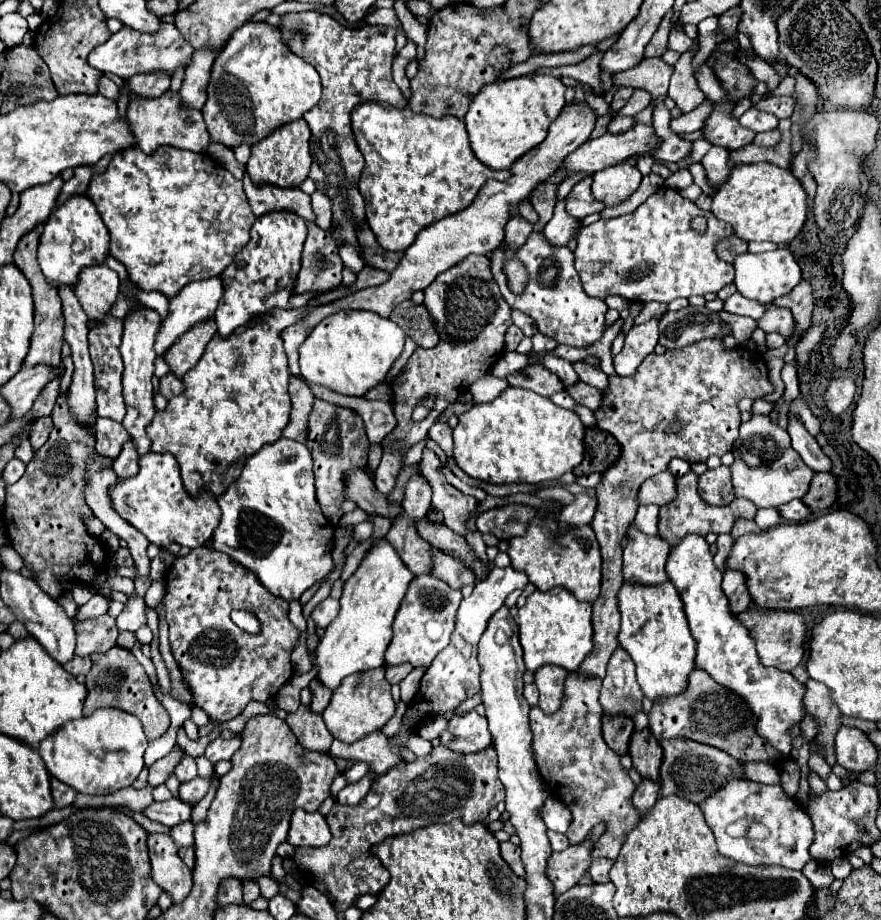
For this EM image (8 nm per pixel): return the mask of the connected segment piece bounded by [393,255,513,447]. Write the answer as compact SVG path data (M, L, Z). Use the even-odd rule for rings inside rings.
M469 255L455 267L437 275L437 279L425 289L423 305L435 319L439 331L439 345L433 349L417 349L403 375L403 383L393 387L393 411L397 423L407 431L409 447L427 437L427 431L437 417L457 401L457 395L467 391L481 375L489 373L505 351L503 335L513 325L511 309L503 301L499 287L495 285L489 271L489 257ZM427 393L435 395L435 409L423 421L411 421L411 413Z

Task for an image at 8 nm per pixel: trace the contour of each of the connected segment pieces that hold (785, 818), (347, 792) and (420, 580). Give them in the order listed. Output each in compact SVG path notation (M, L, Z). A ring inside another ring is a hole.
M731 779L717 795L709 797L701 803L701 811L705 813L707 825L715 833L719 853L731 857L733 861L741 861L745 865L781 865L787 869L803 869L807 861L811 861L809 847L813 843L813 825L807 813L799 803L785 797L779 785L763 785L747 779ZM739 821L759 823L765 829L771 829L765 839L747 839L733 837L727 829L735 827Z
M365 775L365 777L359 779L357 783L349 783L347 787L343 787L343 789L339 791L337 801L339 801L341 805L357 805L357 803L367 795L371 783L373 783L373 781L371 781L371 775Z
M419 575L409 583L409 589L401 601L401 607L393 621L393 639L385 653L387 665L411 663L413 667L427 669L432 661L449 645L449 637L455 627L457 607L461 603L461 591L451 589L447 583L433 575Z

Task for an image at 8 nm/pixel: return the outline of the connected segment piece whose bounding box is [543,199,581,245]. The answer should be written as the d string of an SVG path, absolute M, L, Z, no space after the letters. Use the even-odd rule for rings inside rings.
M561 199L561 201L557 201L555 215L545 225L543 233L545 233L545 237L549 239L551 245L569 245L571 239L573 239L573 233L575 233L575 229L579 225L581 225L579 219L567 215L567 211L565 211L565 199Z

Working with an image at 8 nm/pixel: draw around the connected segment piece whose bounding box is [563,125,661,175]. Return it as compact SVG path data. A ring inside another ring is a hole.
M635 125L627 133L621 133L621 135L605 133L599 139L583 143L571 155L567 155L563 165L569 175L575 171L593 175L595 171L601 171L603 167L623 163L635 155L651 153L659 143L661 139L655 135L651 127Z

